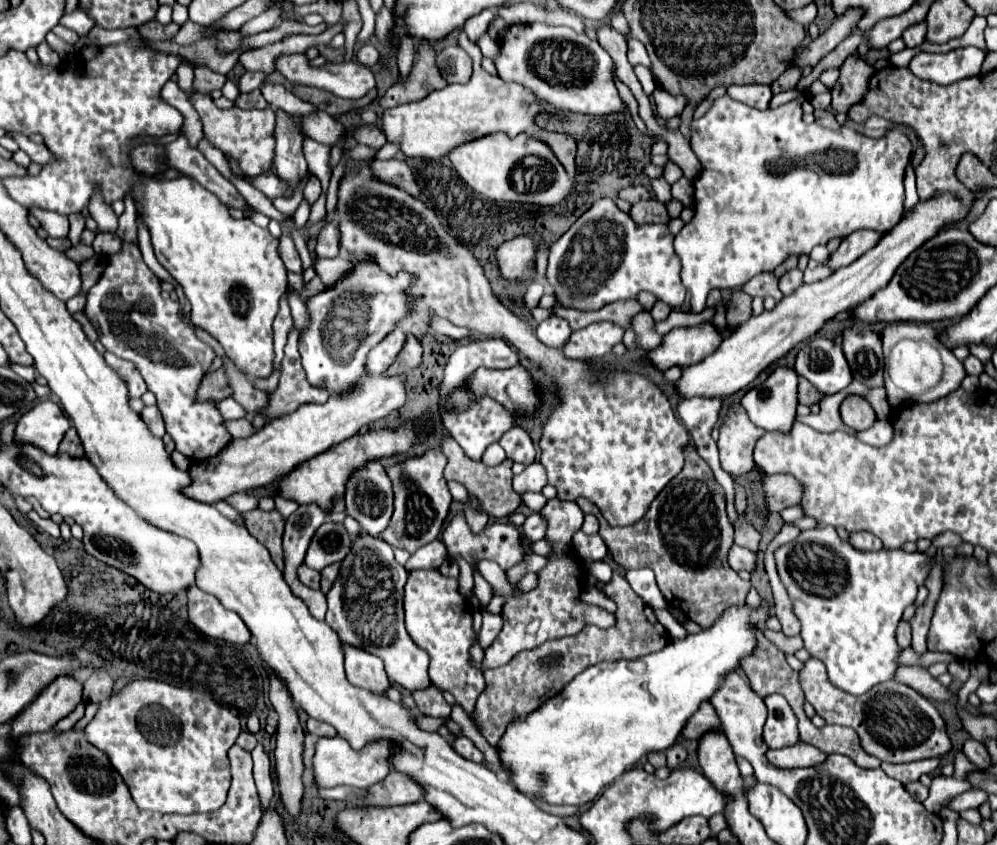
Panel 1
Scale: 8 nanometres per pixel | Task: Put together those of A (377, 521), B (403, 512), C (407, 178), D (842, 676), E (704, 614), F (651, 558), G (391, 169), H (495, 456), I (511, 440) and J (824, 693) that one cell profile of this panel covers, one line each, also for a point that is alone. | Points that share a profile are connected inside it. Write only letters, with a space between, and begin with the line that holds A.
A
B
C G
D
E F
H
I
J

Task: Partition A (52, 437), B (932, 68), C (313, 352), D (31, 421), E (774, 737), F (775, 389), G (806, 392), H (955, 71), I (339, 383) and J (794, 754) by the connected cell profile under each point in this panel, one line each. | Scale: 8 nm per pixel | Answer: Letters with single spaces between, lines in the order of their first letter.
A D
B H
C I
E
F
G
J

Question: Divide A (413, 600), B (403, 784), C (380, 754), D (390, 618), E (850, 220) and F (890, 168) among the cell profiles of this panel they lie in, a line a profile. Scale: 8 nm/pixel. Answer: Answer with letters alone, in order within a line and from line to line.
A
B
C
D
E F

